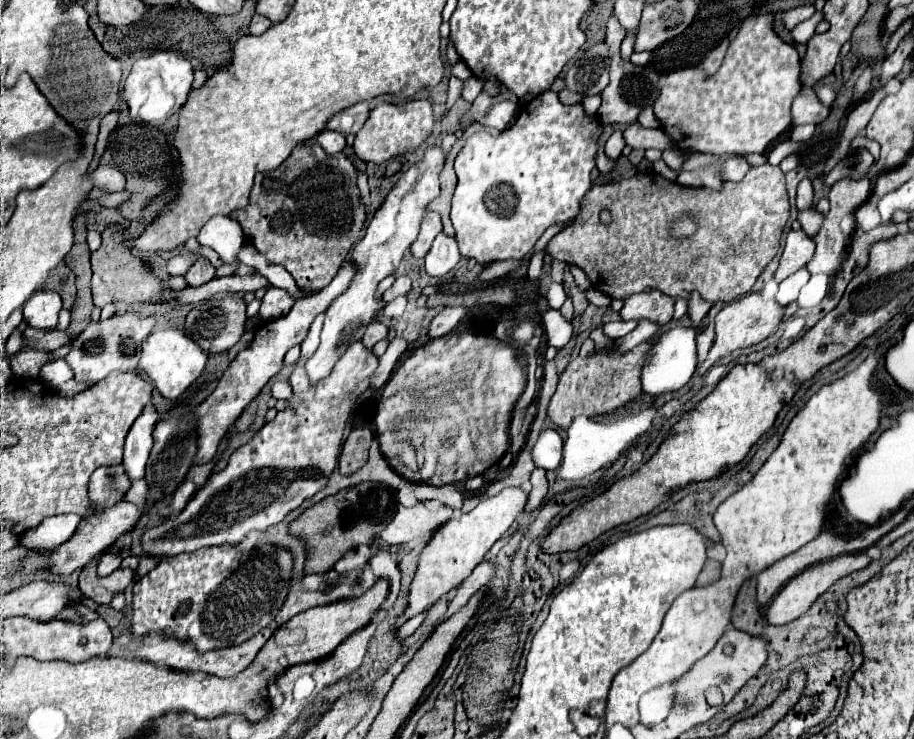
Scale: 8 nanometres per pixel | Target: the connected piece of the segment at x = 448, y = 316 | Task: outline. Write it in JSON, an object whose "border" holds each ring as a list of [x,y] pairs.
{"border":[[[446,307],[442,309],[430,323],[428,327],[428,337],[430,339],[438,339],[442,335],[448,335],[456,325],[458,321],[466,315],[466,307]]]}

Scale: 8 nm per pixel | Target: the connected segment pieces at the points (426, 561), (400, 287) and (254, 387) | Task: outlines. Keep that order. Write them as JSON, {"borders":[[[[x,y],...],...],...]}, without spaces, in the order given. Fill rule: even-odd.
{"borders":[[[[508,487],[502,489],[498,495],[494,495],[492,499],[484,499],[470,513],[452,517],[436,533],[432,533],[430,541],[418,555],[416,575],[410,583],[410,593],[408,593],[408,607],[398,617],[394,629],[404,625],[410,617],[428,611],[442,595],[446,595],[450,589],[456,589],[472,573],[472,569],[478,563],[482,563],[484,555],[504,535],[504,531],[508,531],[508,527],[518,517],[518,513],[522,513],[524,505],[526,505],[526,493],[522,489]]],[[[398,277],[396,281],[394,281],[394,285],[390,287],[390,289],[386,289],[384,291],[384,295],[382,295],[382,299],[388,303],[388,301],[392,301],[392,299],[396,299],[396,297],[400,297],[400,295],[408,295],[412,291],[412,281],[410,281],[410,277]]],[[[344,265],[328,287],[298,299],[294,303],[292,311],[286,317],[268,321],[256,333],[254,341],[236,355],[236,359],[230,363],[230,367],[220,377],[218,387],[214,389],[214,393],[210,397],[206,397],[206,401],[196,407],[196,415],[200,417],[198,419],[198,431],[200,431],[198,441],[200,441],[200,445],[198,445],[198,453],[196,453],[194,463],[208,463],[214,457],[220,439],[228,433],[228,429],[242,415],[242,411],[248,407],[248,403],[260,393],[260,389],[282,369],[282,359],[288,353],[288,349],[292,349],[294,345],[300,345],[304,341],[304,337],[308,335],[308,329],[310,329],[312,321],[316,319],[316,315],[322,313],[340,293],[344,293],[348,289],[352,277],[354,277],[354,267]]]]}

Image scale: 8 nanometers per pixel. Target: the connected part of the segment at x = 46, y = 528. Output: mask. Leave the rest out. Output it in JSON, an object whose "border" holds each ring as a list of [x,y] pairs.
{"border":[[[76,513],[46,517],[36,529],[30,529],[22,537],[20,545],[30,549],[56,549],[58,545],[62,545],[74,535],[80,519],[82,517]]]}

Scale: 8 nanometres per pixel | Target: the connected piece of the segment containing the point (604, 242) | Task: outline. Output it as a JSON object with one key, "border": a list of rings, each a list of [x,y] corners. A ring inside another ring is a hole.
{"border":[[[764,163],[760,167],[752,167],[748,175],[738,183],[726,183],[722,191],[712,189],[694,189],[682,187],[674,181],[668,181],[656,173],[636,173],[630,179],[622,179],[616,183],[594,185],[580,205],[580,213],[574,225],[564,227],[546,247],[546,251],[564,263],[572,263],[580,267],[594,289],[616,297],[628,299],[634,293],[642,293],[646,287],[660,289],[672,299],[686,297],[690,299],[692,291],[698,291],[700,297],[708,303],[730,303],[742,295],[746,295],[756,283],[762,269],[772,261],[778,253],[780,237],[790,216],[790,203],[786,193],[784,171],[780,167],[772,167]],[[608,209],[612,215],[610,225],[602,225],[600,213]],[[684,211],[694,211],[698,217],[698,229],[692,237],[684,241],[676,241],[670,235],[670,223],[674,217],[680,217]]]}

